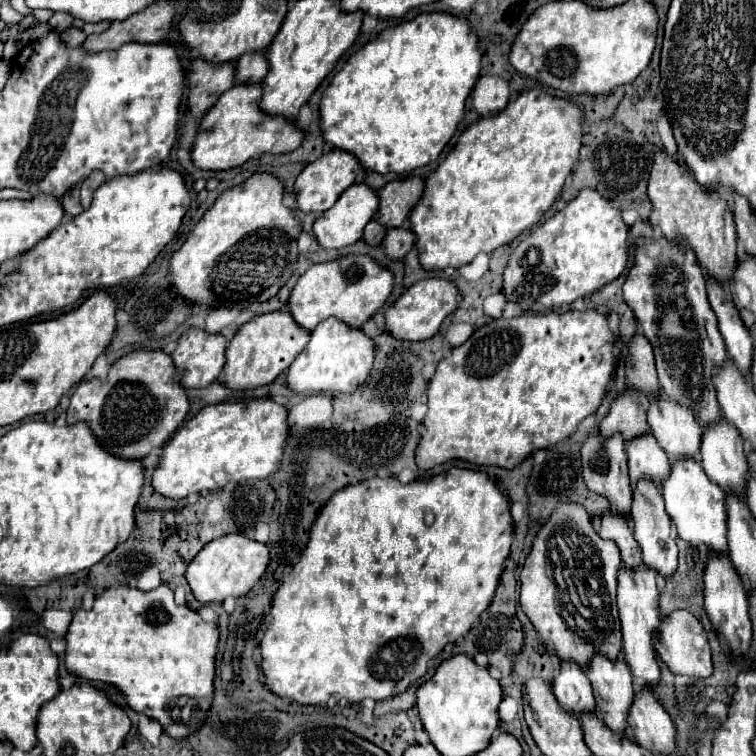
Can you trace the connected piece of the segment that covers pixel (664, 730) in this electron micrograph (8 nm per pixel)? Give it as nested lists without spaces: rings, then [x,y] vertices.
[[[637,690],[627,726],[643,748],[655,754],[671,754],[675,750],[673,720],[653,690]]]

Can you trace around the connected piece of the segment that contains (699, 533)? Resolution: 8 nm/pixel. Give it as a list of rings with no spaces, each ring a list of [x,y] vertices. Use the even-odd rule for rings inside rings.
[[[683,458],[671,464],[669,478],[661,484],[661,494],[665,500],[667,514],[677,526],[677,534],[687,540],[693,548],[705,544],[715,552],[727,552],[727,512],[725,512],[725,492],[705,474],[703,466],[695,458]]]

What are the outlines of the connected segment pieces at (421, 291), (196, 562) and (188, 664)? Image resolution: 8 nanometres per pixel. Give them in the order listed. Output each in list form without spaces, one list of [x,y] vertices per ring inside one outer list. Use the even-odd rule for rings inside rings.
[[[427,278],[409,286],[401,298],[385,312],[385,330],[397,340],[421,342],[439,332],[441,322],[457,310],[457,286],[445,278]]]
[[[227,534],[205,544],[197,556],[189,562],[185,570],[185,578],[193,596],[201,604],[223,602],[225,598],[241,598],[245,596],[261,578],[269,564],[269,548],[257,540],[251,540],[243,534]]]
[[[161,584],[151,592],[131,586],[105,590],[95,598],[91,610],[73,610],[73,620],[67,628],[65,642],[65,666],[73,676],[115,686],[125,696],[131,710],[161,722],[163,730],[171,738],[181,740],[195,732],[211,708],[219,628],[217,624],[205,622],[197,612],[189,610],[189,606],[177,606],[173,600],[173,590],[167,584]]]

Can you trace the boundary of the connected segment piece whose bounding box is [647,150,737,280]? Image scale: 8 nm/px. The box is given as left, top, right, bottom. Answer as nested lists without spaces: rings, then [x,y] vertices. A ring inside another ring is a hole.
[[[663,150],[653,154],[647,196],[653,204],[649,216],[653,228],[661,230],[669,240],[685,238],[709,276],[729,280],[737,266],[737,232],[727,200],[719,196],[717,190],[705,190],[705,186],[701,186],[693,178],[693,172],[683,164],[681,156],[671,156]]]

